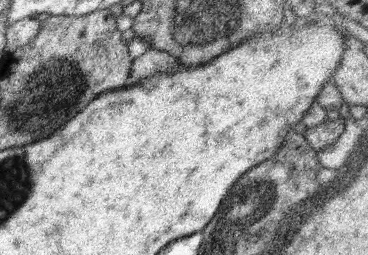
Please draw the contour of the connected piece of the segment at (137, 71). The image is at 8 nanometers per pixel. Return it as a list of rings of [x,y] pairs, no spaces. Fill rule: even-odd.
[[[149,48],[144,55],[133,58],[130,77],[136,79],[136,81],[140,81],[155,73],[175,71],[181,66],[181,61],[171,53]]]

